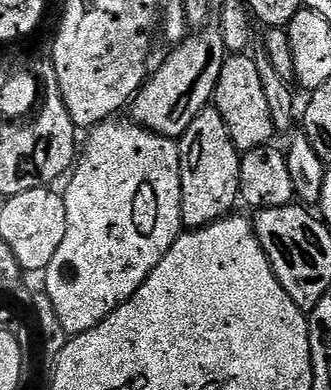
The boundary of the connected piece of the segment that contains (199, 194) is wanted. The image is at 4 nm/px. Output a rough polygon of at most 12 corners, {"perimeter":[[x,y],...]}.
{"perimeter":[[207,107],[178,141],[187,230],[235,212],[243,154]]}

